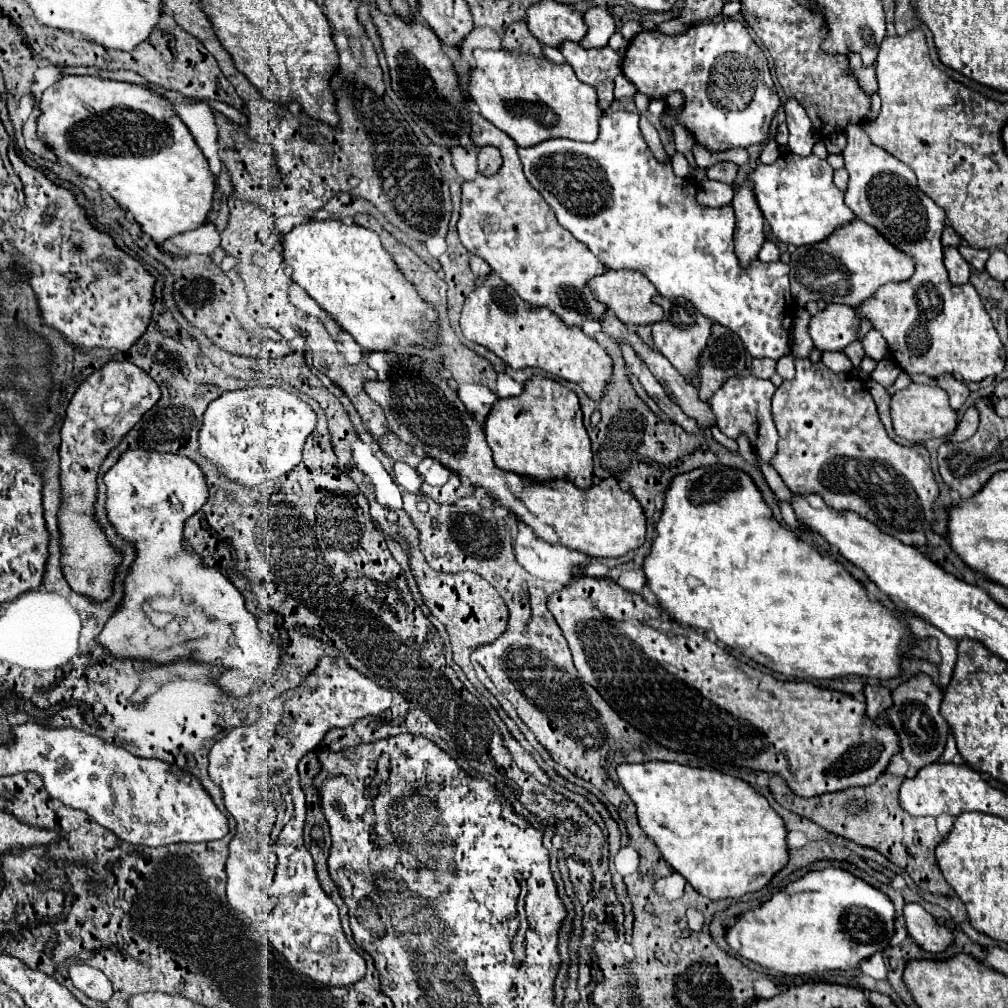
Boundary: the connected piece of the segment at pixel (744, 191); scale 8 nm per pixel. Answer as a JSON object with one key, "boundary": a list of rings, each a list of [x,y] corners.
{"boundary":[[[740,184],[738,192],[732,200],[736,212],[736,230],[734,230],[734,248],[742,268],[748,268],[758,258],[758,252],[764,244],[764,218],[760,216],[760,208],[756,208],[756,198],[752,196],[752,188],[748,184]]]}

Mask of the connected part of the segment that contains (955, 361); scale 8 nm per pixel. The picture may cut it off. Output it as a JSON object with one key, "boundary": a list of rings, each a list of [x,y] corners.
{"boundary":[[[850,124],[844,134],[848,146],[842,156],[850,174],[846,206],[856,218],[874,226],[892,246],[908,254],[916,264],[908,280],[880,286],[856,308],[856,316],[860,320],[870,320],[872,328],[886,338],[892,358],[908,374],[922,372],[928,376],[942,376],[950,372],[966,382],[980,382],[1000,374],[1006,364],[1004,346],[978,292],[972,284],[954,286],[948,280],[940,244],[946,218],[944,210],[920,192],[912,168],[884,148],[874,146],[868,136],[864,136],[860,124]]]}

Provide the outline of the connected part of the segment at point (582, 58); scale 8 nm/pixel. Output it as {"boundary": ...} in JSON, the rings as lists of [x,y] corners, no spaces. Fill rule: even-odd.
{"boundary":[[[562,42],[560,52],[566,62],[574,68],[576,76],[596,88],[598,108],[608,110],[614,100],[614,78],[622,72],[622,56],[618,56],[610,46],[584,50],[576,42]]]}

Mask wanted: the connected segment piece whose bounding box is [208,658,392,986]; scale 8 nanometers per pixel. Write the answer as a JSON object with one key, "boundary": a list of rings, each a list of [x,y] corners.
{"boundary":[[[322,658],[318,668],[296,690],[290,690],[276,698],[272,704],[264,706],[256,724],[234,728],[226,738],[216,742],[208,754],[210,778],[222,788],[226,810],[236,818],[236,836],[230,842],[230,856],[226,862],[226,898],[230,908],[236,914],[246,916],[296,972],[326,986],[350,986],[362,980],[366,976],[366,962],[346,940],[338,918],[338,908],[320,888],[312,856],[304,848],[302,828],[306,816],[306,800],[300,788],[296,766],[306,752],[314,750],[320,744],[330,728],[344,728],[354,724],[358,718],[382,714],[390,708],[391,702],[391,692],[380,688],[366,676],[352,672],[352,668],[344,664],[344,660]]]}

